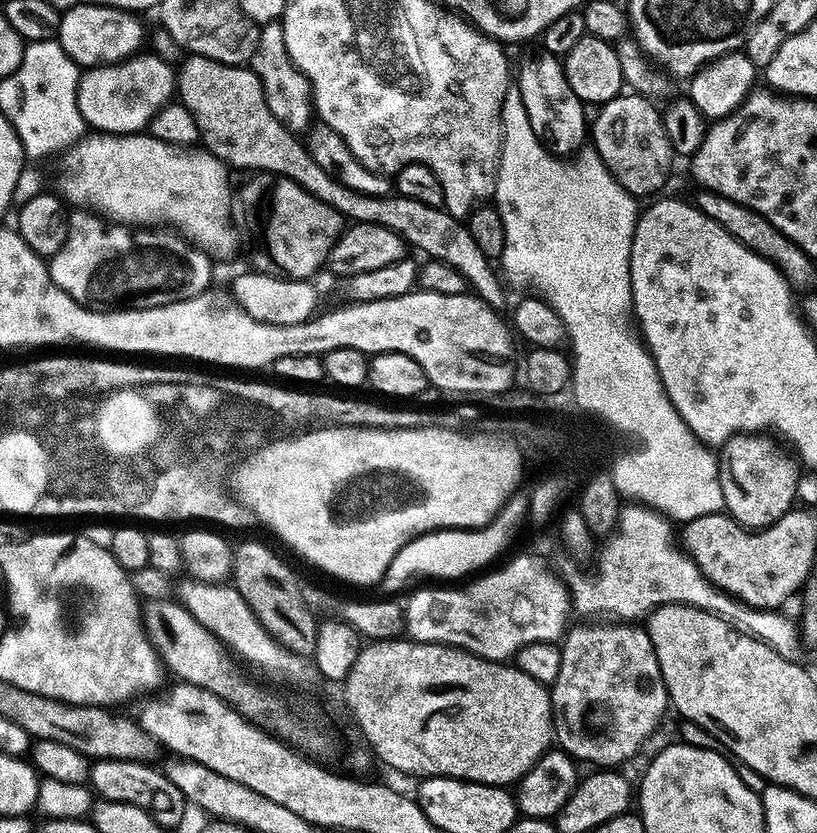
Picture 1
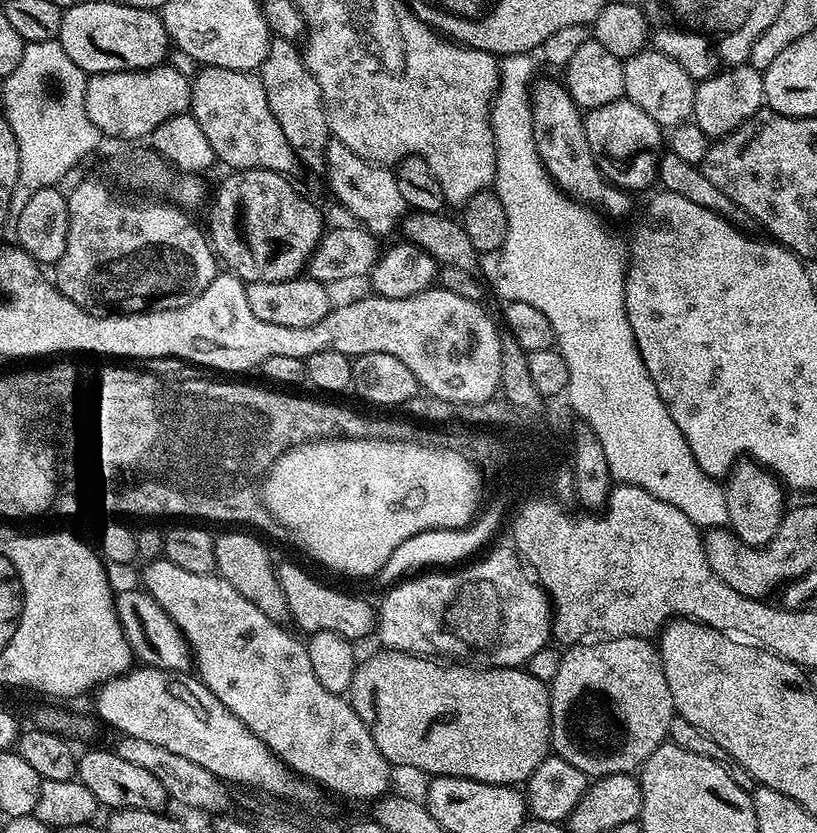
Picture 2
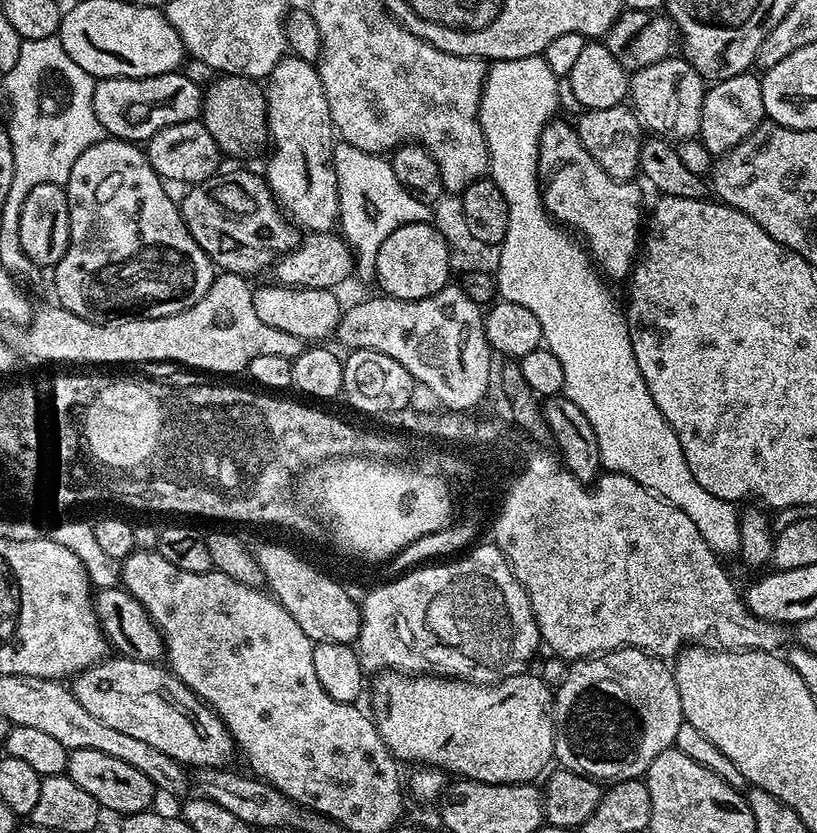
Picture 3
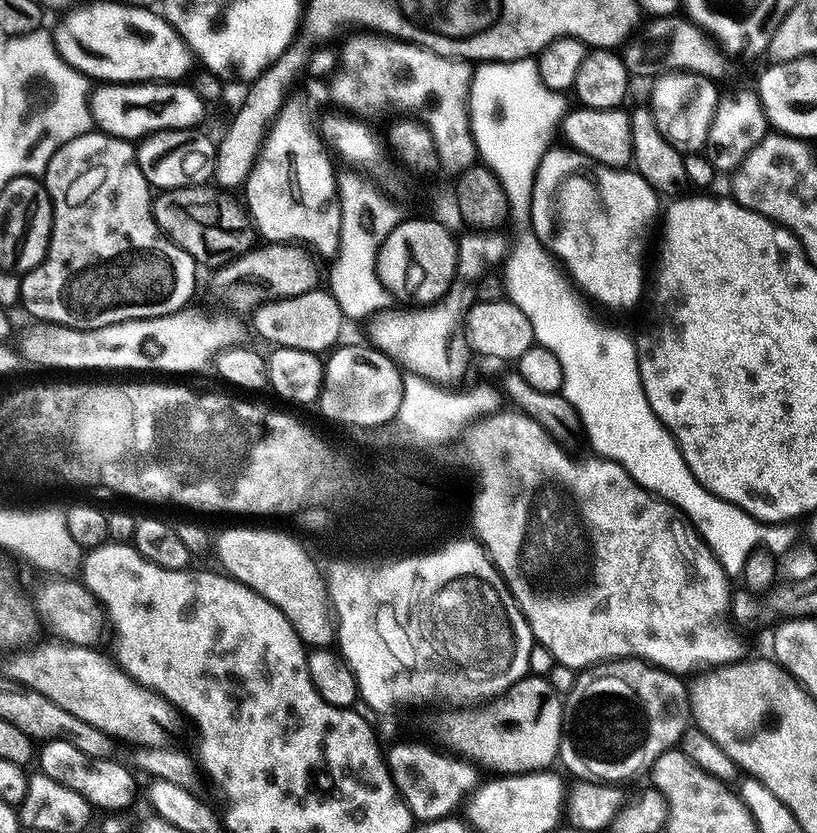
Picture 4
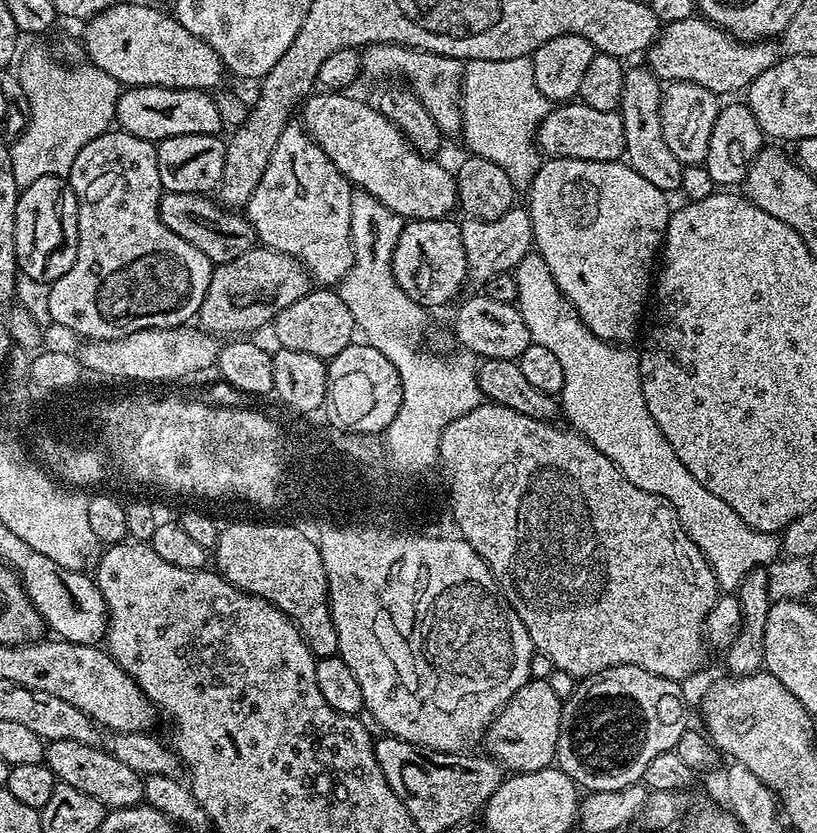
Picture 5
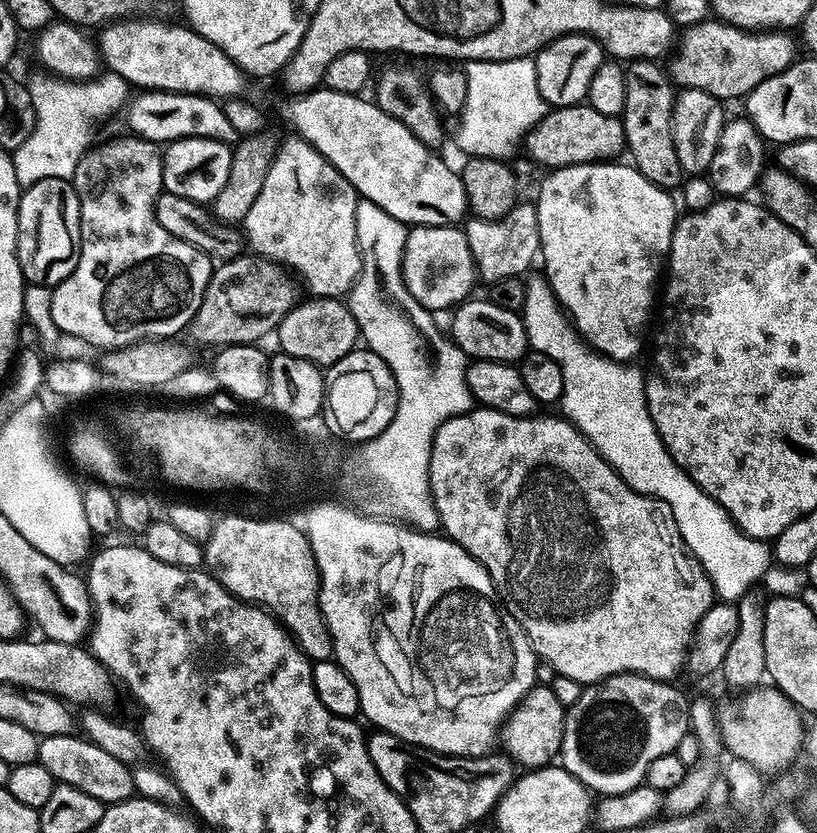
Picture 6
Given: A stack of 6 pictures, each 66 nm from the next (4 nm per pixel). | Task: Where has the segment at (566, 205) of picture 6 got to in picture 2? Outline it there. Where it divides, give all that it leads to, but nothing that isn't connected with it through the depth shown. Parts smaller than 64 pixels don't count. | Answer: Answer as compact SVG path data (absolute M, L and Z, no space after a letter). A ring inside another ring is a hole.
M537 79L530 89L530 99L536 149L544 169L548 171L548 177L556 183L557 188L564 195L571 196L601 213L626 215L629 193L625 189L617 188L615 184L609 184L604 173L600 171L600 165L590 150L590 142L586 142L582 109L576 105L568 89L559 79Z

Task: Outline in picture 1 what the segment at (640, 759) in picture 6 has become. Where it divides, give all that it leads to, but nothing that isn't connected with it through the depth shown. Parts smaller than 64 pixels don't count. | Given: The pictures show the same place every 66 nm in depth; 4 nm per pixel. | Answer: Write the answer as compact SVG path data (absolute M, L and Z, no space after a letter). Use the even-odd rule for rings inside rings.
M600 622L597 628L575 628L575 626L569 627L567 629L566 635L563 637L562 640L562 647L560 648L560 657L562 658L562 666L558 666L558 678L553 682L550 686L550 695L552 697L552 727L554 729L554 740L557 745L563 751L567 752L569 756L572 757L573 760L577 762L583 762L585 760L586 763L592 764L588 766L595 766L597 769L600 770L612 770L615 769L617 766L624 766L620 764L624 764L627 762L631 756L636 756L640 752L640 747L643 746L644 743L647 742L648 739L651 738L652 735L656 732L656 727L659 726L660 723L664 720L664 711L669 711L670 708L670 701L668 699L668 691L666 690L666 686L664 685L664 679L662 678L662 670L658 666L658 658L654 654L654 646L650 642L650 638L648 637L647 631L643 627L640 626L633 626L631 623L628 622Z

